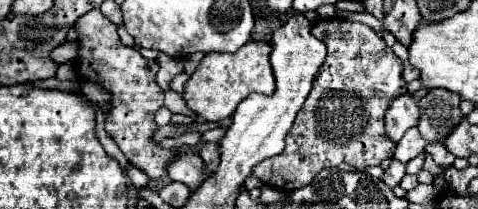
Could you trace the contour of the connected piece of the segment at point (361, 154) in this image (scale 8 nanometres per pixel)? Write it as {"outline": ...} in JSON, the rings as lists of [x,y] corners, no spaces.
{"outline":[[[337,17],[319,19],[311,27],[311,33],[327,45],[327,59],[313,81],[313,89],[307,101],[303,103],[303,109],[299,109],[295,123],[287,133],[283,153],[257,163],[253,169],[253,175],[257,179],[261,179],[265,185],[283,193],[291,193],[307,185],[315,177],[315,173],[319,173],[319,169],[323,167],[337,167],[341,163],[347,163],[363,171],[363,169],[379,165],[387,157],[393,157],[395,143],[385,133],[383,115],[395,97],[407,93],[407,83],[401,77],[401,71],[403,71],[401,59],[393,53],[391,47],[387,47],[383,37],[379,37],[365,23],[349,23]]]}

